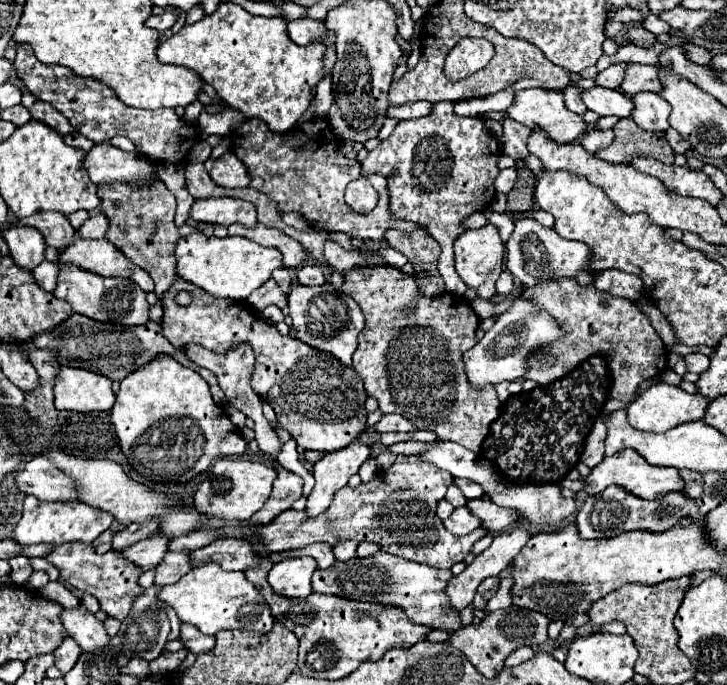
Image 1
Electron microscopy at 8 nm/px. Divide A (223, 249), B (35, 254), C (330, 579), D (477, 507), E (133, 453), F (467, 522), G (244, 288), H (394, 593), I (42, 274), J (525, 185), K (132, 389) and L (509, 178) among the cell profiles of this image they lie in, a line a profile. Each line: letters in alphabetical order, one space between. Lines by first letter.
A G
B
C H
D
E K
F
I
J
L

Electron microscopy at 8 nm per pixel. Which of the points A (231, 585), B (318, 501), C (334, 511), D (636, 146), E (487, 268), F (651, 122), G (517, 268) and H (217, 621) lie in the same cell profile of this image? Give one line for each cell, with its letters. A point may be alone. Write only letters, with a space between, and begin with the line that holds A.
A H
B
C
D
E
F
G

